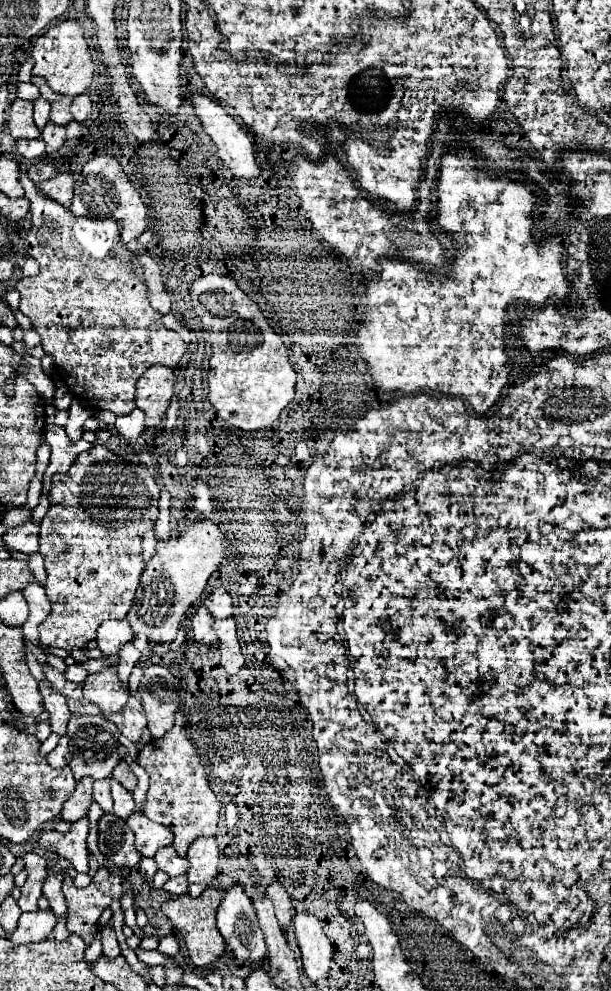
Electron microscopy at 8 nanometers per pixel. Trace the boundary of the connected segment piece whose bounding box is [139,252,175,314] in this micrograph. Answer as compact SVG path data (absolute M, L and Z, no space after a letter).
M139 252L139 262L141 262L143 268L145 268L145 278L147 278L147 286L149 286L151 306L153 306L159 314L169 314L169 312L173 312L173 304L175 304L175 302L171 300L169 292L165 290L159 264L157 264L149 254L141 254L141 252Z

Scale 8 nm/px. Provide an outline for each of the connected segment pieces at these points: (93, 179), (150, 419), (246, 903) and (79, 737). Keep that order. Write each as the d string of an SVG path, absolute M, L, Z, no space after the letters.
M111 154L95 156L89 160L79 174L75 174L75 196L71 202L71 212L87 218L113 218L123 224L121 240L131 242L147 232L147 204L143 202L139 190L135 190L129 176L123 172L119 160L111 158Z
M155 364L137 382L137 408L145 412L145 424L149 428L157 426L173 398L175 374L171 368Z
M237 884L225 892L217 910L217 928L237 958L257 964L267 960L263 932L259 930L253 902L245 896L243 886Z
M73 716L69 720L69 726L67 726L67 736L69 736L69 742L71 742L69 768L73 770L73 776L75 776L77 782L85 776L91 776L95 780L111 776L113 768L121 760L121 752L119 752L121 746L117 742L119 732L117 732L117 728L111 720L107 720L107 718L89 718L89 716Z

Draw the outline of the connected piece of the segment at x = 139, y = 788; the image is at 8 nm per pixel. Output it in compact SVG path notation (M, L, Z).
M133 760L129 762L129 766L131 766L131 770L135 772L135 776L137 776L137 786L135 786L135 790L131 792L133 794L133 800L135 800L135 810L137 812L143 812L143 802L145 802L145 794L147 794L147 788L149 788L149 778L147 778L147 772L139 766L139 764L135 764Z

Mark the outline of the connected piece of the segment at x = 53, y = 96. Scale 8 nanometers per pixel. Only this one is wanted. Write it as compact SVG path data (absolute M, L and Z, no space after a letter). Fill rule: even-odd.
M33 76L31 80L39 90L41 90L41 96L49 100L51 104L51 120L59 126L65 126L71 122L71 112L69 112L69 106L71 106L71 96L63 96L63 94L57 94L53 92L45 82L43 78L39 76Z

